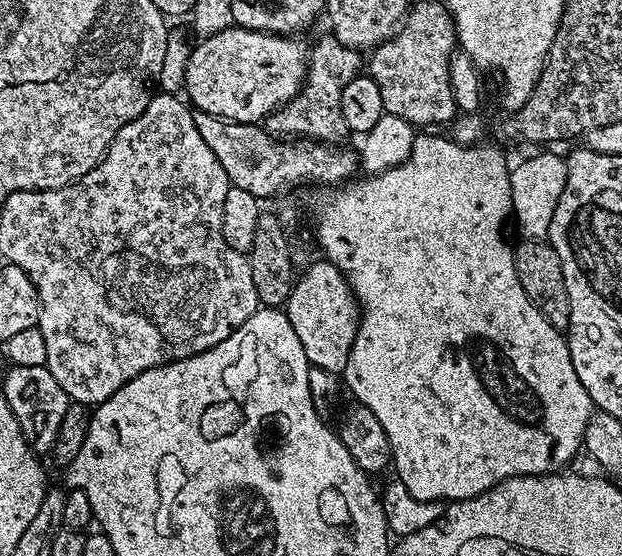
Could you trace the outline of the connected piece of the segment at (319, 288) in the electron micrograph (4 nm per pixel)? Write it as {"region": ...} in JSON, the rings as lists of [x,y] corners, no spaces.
{"region":[[[320,261],[307,268],[304,273],[302,270],[291,287],[285,310],[289,317],[289,325],[293,325],[293,333],[297,333],[297,337],[301,341],[301,349],[305,349],[307,362],[312,367],[327,370],[338,377],[342,376],[345,365],[349,361],[349,353],[353,349],[361,312],[359,304],[355,302],[355,296],[351,293],[347,278],[337,269],[337,265]]]}

